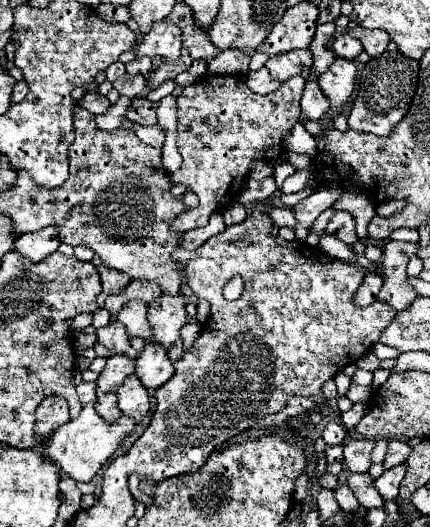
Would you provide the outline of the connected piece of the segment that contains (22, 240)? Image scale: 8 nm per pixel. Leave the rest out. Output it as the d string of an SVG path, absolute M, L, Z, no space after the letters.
M44 227L34 233L22 233L16 239L16 251L20 251L32 261L42 261L48 255L52 255L60 245L56 231L56 227Z

